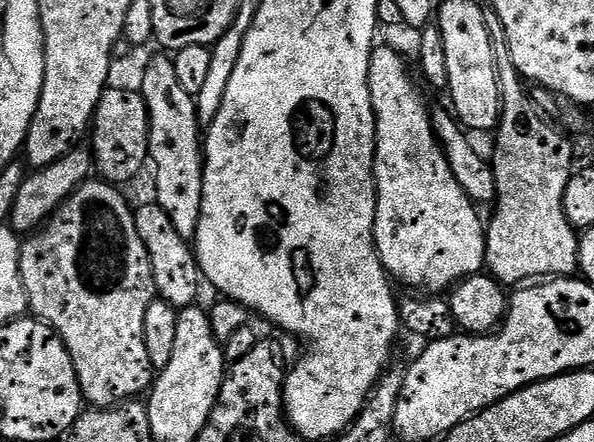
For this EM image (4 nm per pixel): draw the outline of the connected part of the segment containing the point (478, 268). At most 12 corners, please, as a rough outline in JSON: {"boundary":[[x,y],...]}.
{"boundary":[[393,49],[372,51],[375,249],[446,293],[487,234]]}

